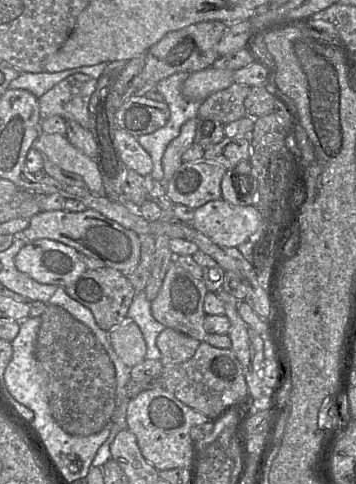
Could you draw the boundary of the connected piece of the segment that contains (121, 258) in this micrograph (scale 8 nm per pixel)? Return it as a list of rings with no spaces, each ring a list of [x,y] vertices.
[[[93,209],[82,212],[41,211],[29,219],[29,226],[19,237],[27,241],[51,239],[73,247],[79,253],[101,260],[105,266],[114,268],[125,276],[131,274],[140,260],[139,235],[126,229]]]

